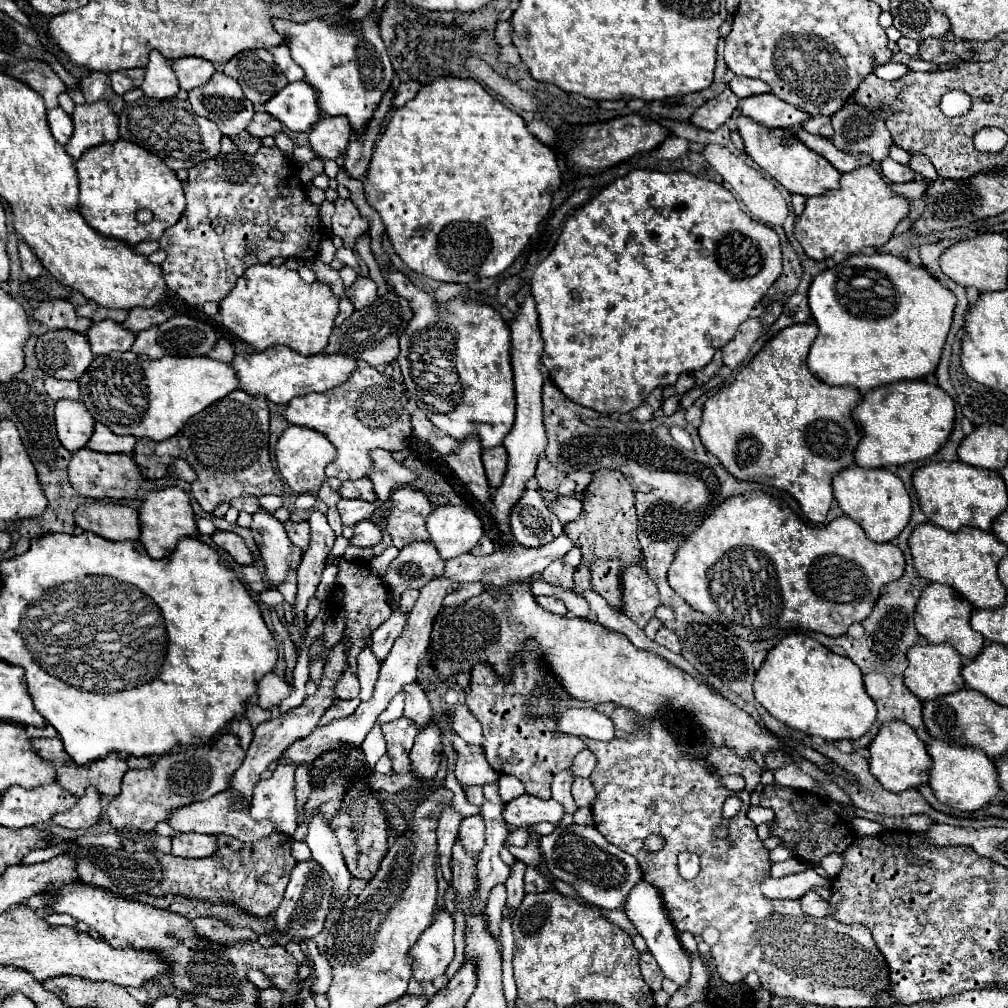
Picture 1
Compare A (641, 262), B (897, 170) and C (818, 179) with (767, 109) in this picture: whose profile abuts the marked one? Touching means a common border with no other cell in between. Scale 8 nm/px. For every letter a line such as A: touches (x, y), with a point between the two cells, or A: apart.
A: apart
B: apart
C: touches (762, 123)

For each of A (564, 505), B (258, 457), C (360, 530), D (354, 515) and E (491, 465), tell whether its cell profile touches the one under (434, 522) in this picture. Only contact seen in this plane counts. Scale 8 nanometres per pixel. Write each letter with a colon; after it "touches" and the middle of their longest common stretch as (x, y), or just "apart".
A: apart
B: apart
C: apart
D: apart
E: apart

